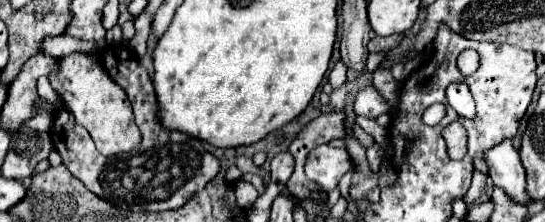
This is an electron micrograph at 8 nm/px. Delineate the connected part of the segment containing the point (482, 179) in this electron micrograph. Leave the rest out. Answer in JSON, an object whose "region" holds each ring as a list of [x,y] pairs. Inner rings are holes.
{"region":[[[474,171],[474,177],[472,177],[472,187],[468,189],[468,193],[464,195],[464,201],[466,203],[474,203],[478,201],[480,195],[486,193],[486,175],[480,173],[480,171]]]}

